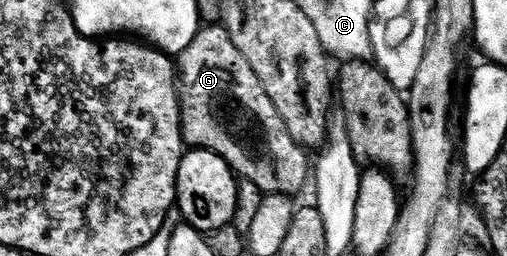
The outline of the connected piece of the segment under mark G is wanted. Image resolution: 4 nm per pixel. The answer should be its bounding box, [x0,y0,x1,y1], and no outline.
[177,27,309,196]

